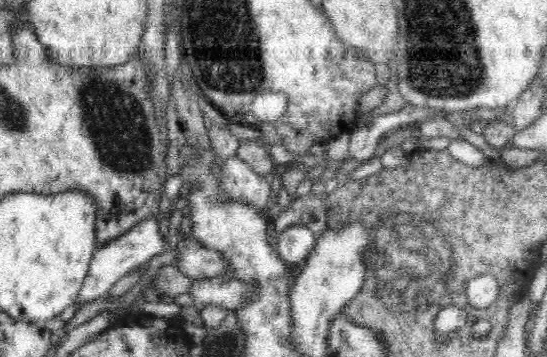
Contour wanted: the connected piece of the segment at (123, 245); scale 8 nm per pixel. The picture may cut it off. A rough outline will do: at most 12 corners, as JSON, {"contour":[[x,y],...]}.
{"contour":[[149,217],[96,248],[74,305],[171,248]]}

